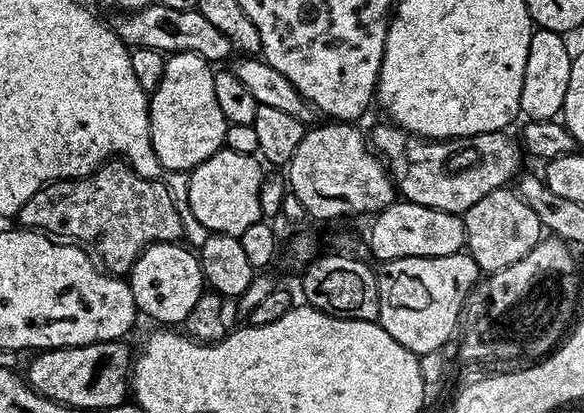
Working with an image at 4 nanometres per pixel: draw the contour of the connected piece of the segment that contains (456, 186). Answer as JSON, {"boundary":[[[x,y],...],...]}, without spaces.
{"boundary":[[[387,124],[370,130],[370,145],[380,155],[399,197],[442,212],[463,215],[482,196],[507,187],[521,173],[522,146],[503,130],[475,134],[469,138],[425,140],[401,126]]]}

